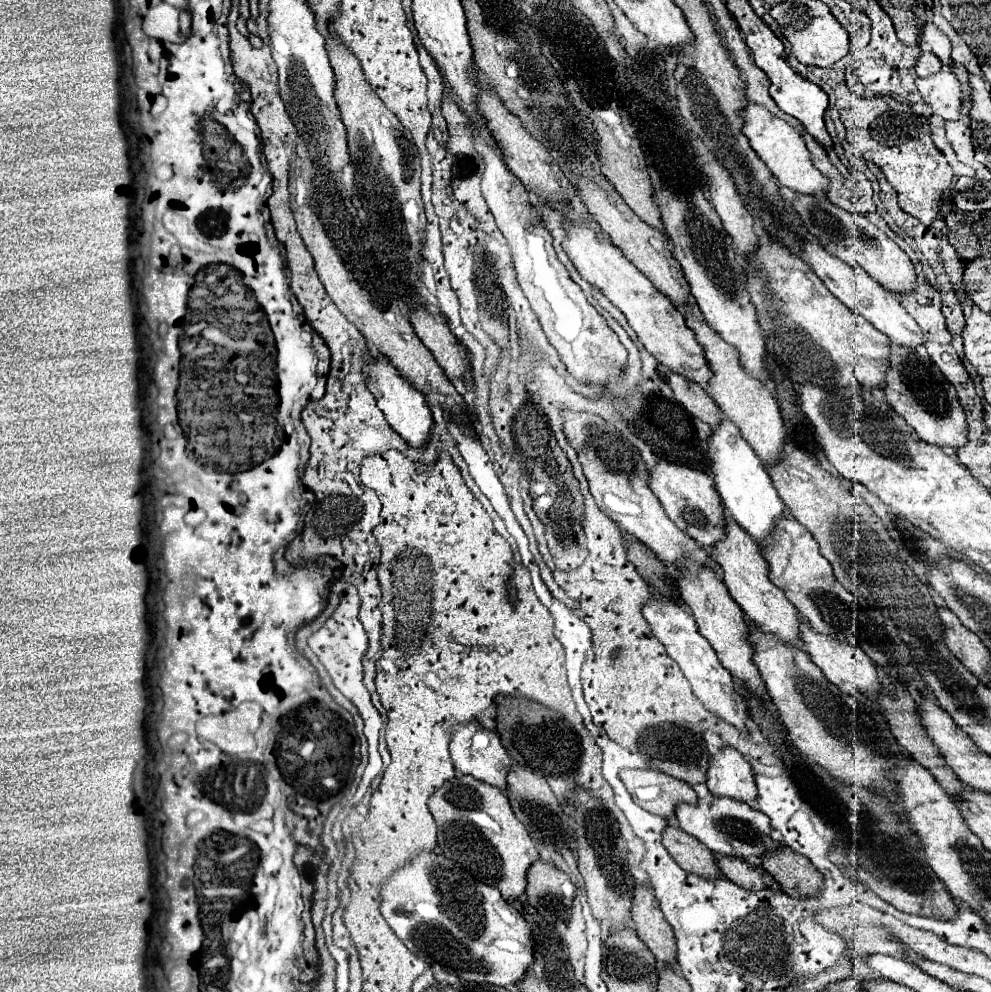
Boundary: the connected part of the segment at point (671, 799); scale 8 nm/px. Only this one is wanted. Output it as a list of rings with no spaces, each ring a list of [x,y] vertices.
[[[654,768],[620,770],[620,780],[638,806],[662,818],[670,818],[678,802],[696,804],[698,798],[690,784]]]

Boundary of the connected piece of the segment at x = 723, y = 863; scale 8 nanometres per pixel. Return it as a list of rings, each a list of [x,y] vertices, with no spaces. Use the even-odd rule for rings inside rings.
[[[716,856],[716,862],[728,880],[740,884],[746,890],[774,886],[774,878],[758,864],[748,864],[746,860],[728,860],[728,856]]]

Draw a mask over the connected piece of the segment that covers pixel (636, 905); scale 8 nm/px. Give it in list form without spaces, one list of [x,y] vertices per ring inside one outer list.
[[[648,884],[634,886],[632,898],[632,922],[636,924],[636,932],[640,940],[652,950],[656,962],[660,966],[676,962],[676,940],[672,926],[664,920],[660,912],[654,890]]]

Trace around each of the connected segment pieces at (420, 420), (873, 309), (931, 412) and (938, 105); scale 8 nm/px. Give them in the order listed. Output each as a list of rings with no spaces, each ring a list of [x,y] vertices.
[[[364,354],[364,366],[362,372],[366,374],[366,386],[374,394],[378,408],[384,412],[386,420],[390,422],[396,432],[408,440],[410,446],[420,448],[430,438],[430,428],[434,424],[432,412],[424,400],[424,396],[406,380],[400,376],[400,372],[392,366],[392,362],[384,354]]]
[[[808,238],[804,240],[804,246],[802,246],[802,258],[804,258],[806,264],[810,264],[810,268],[816,272],[816,276],[824,282],[824,286],[842,304],[846,304],[856,314],[864,316],[874,328],[878,328],[880,332],[884,332],[892,342],[898,342],[902,346],[908,346],[910,350],[920,350],[922,348],[924,334],[916,326],[914,318],[900,306],[900,302],[894,298],[894,294],[888,292],[886,288],[882,288],[880,284],[876,284],[876,280],[872,280],[864,272],[864,268],[850,266],[846,262],[840,262],[836,256],[828,254],[820,244],[816,244],[814,240],[808,240]]]
[[[892,344],[888,356],[888,372],[884,376],[886,386],[882,388],[890,406],[914,428],[914,432],[928,444],[936,446],[962,446],[966,442],[966,416],[958,402],[956,390],[944,378],[940,368],[926,356],[918,352],[908,352]]]
[[[942,70],[926,78],[916,78],[916,86],[934,114],[944,120],[960,118],[962,90],[958,78],[950,70]]]

